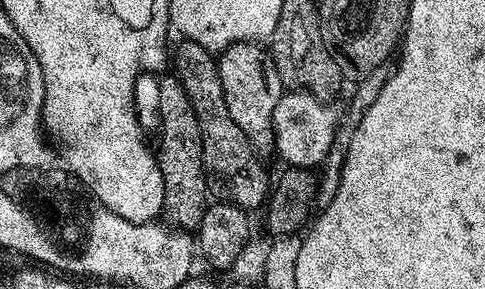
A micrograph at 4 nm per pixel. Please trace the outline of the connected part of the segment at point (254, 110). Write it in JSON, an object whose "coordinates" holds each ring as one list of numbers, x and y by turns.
{"coordinates":[[240,41,227,46,216,58,223,95,227,99,227,111,231,119,239,123,239,131,247,135,257,151,274,148,273,116,283,92,279,70,275,67,270,50,261,48,265,47,251,41]]}

